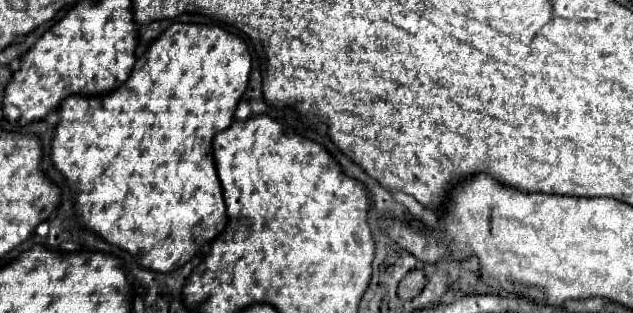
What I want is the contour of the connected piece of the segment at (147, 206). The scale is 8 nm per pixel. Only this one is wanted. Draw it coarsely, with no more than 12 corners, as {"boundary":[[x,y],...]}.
{"boundary":[[175,22],[59,106],[79,220],[173,272],[229,220],[243,38]]}

